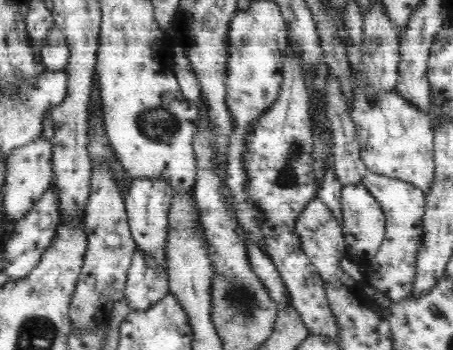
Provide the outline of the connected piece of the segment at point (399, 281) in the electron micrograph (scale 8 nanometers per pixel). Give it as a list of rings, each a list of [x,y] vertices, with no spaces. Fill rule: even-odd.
[[[373,173],[365,175],[361,183],[377,199],[386,218],[385,240],[381,243],[377,254],[369,258],[370,269],[365,274],[366,282],[377,292],[386,294],[394,303],[411,296],[413,292],[415,260],[421,249],[421,240],[424,238],[426,195],[404,180]]]

